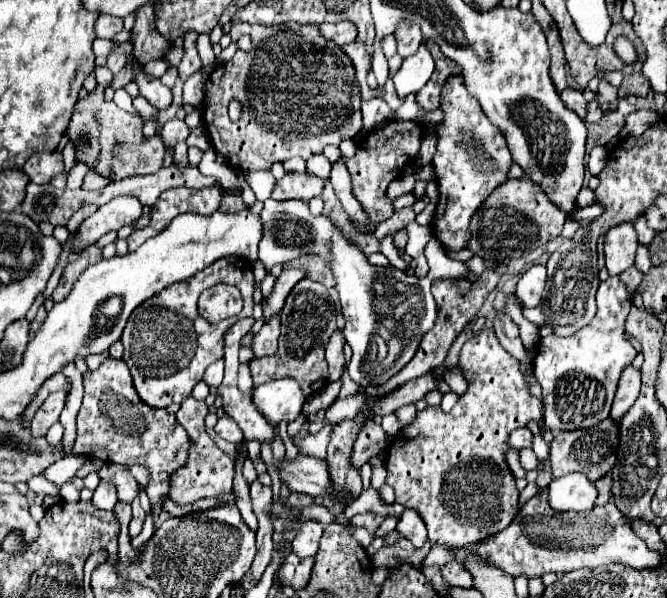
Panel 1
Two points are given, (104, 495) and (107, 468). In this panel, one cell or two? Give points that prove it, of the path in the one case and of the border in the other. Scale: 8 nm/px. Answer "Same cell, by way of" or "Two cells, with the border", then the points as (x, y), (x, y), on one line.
Two cells, with the border (101, 481), (111, 483), (115, 487), (115, 490), (117, 491), (118, 501)

